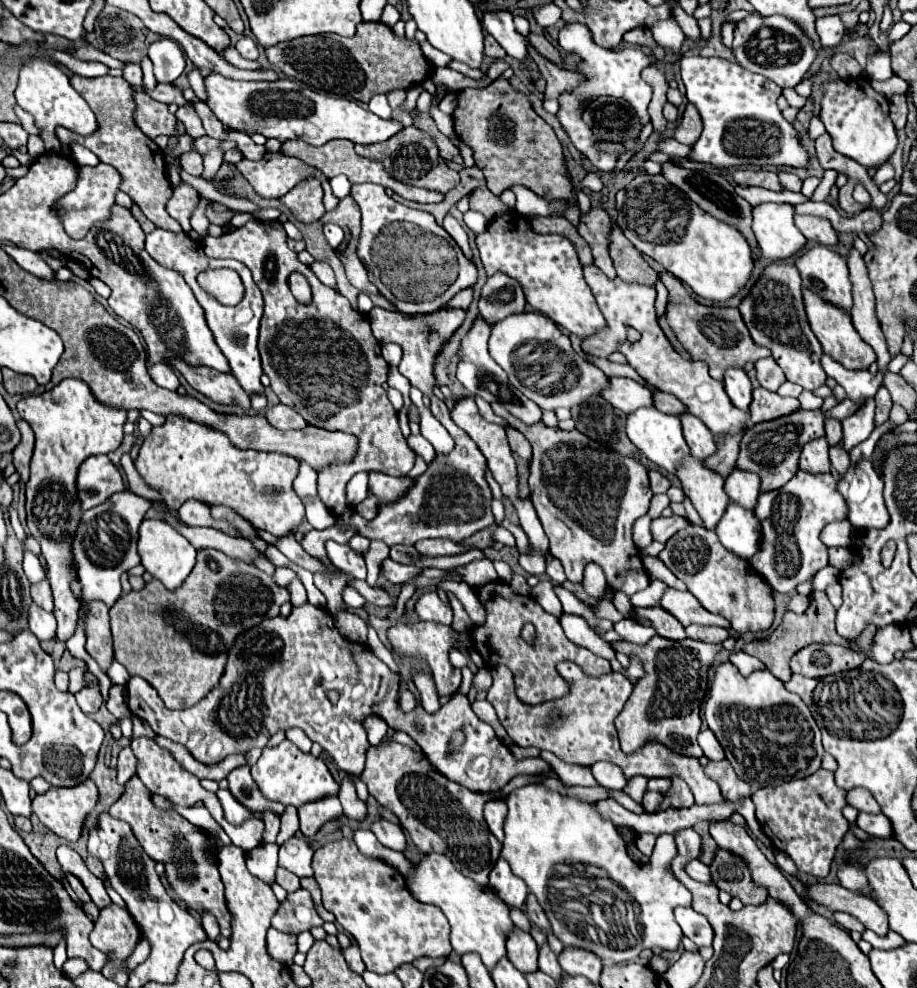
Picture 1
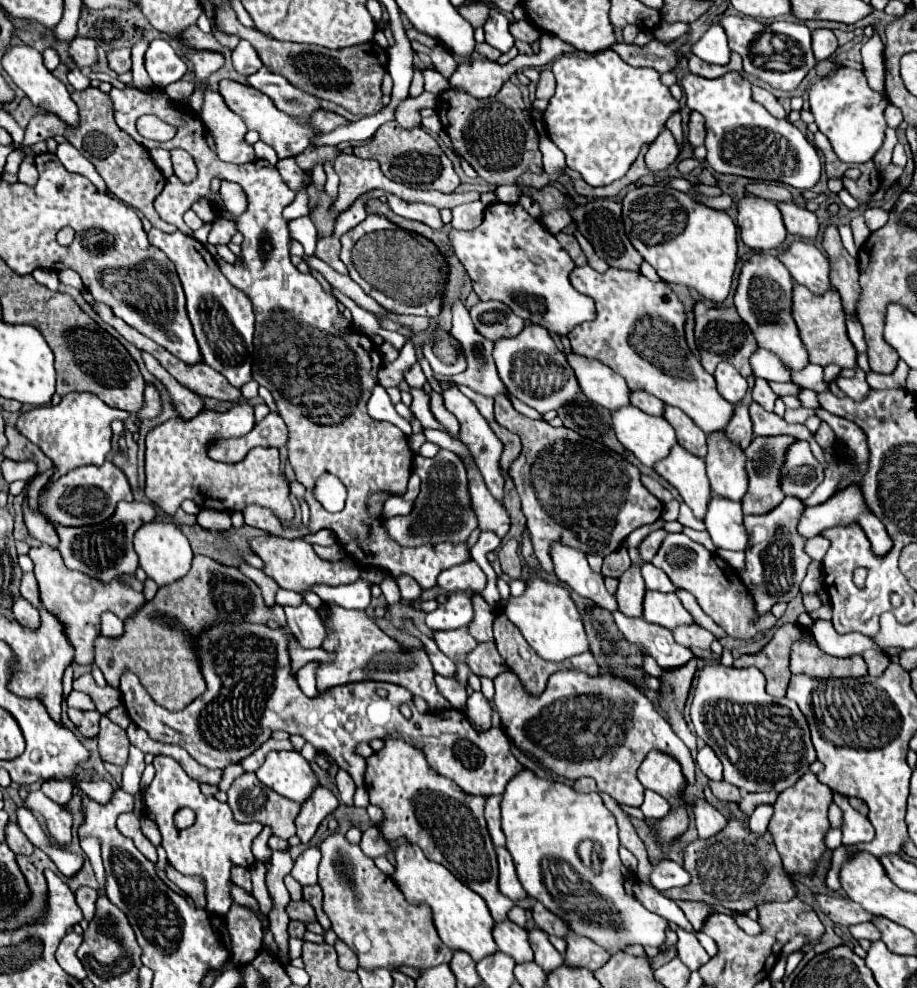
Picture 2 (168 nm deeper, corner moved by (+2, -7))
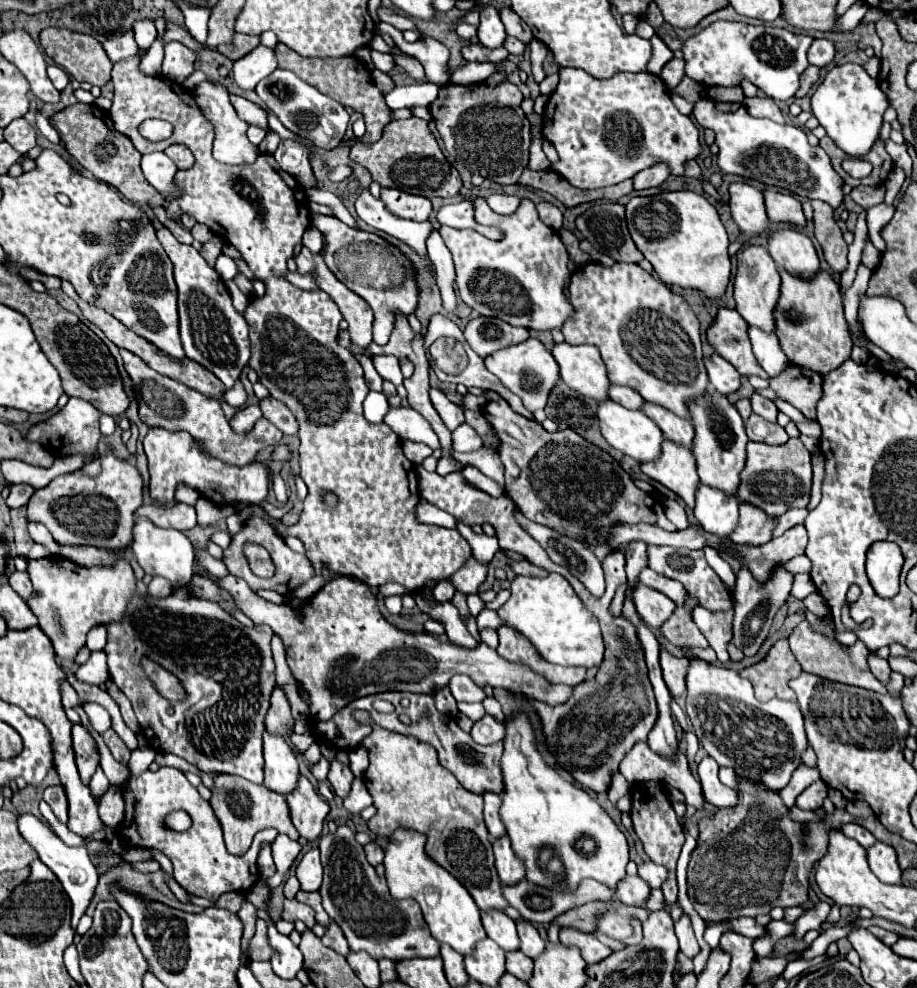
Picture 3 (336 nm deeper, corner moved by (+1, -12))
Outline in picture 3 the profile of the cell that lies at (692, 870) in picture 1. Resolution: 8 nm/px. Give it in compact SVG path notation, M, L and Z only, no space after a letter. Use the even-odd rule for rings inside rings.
M645 862L639 866L639 876L649 882L651 888L661 888L665 878L667 878L667 868L665 866L659 866L659 864L653 864L653 862Z

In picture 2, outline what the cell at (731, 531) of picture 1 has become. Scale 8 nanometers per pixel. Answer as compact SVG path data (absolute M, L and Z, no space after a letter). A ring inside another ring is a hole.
M712 495L704 523L716 547L730 551L746 549L748 533L744 529L742 517L742 505L738 501Z

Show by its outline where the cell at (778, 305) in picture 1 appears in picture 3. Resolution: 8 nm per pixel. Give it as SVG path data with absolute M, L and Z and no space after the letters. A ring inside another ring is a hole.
M747 246L739 252L737 256L737 274L735 274L735 302L737 302L737 312L741 318L749 324L755 326L767 334L775 332L775 306L781 296L781 276L777 270L777 264L769 256L767 248L763 246Z

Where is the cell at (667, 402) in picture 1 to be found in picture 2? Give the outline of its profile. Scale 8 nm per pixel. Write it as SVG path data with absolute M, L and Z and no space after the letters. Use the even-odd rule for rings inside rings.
M632 391L630 393L630 403L634 407L642 409L644 413L650 413L650 415L662 415L662 411L664 411L664 403L658 397L654 397L646 391Z

